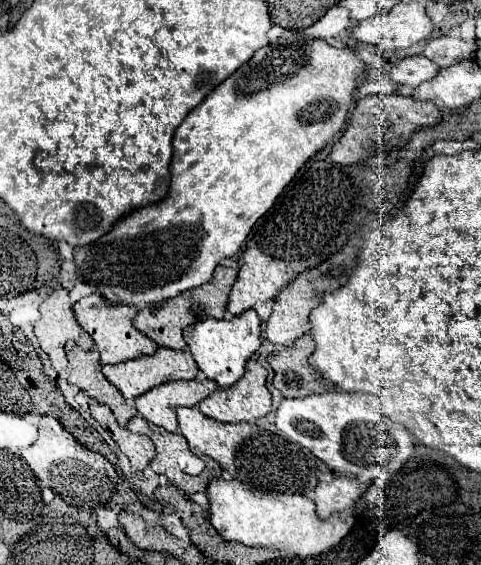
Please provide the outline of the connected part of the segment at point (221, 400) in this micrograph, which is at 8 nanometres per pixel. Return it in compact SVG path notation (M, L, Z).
M254 358L246 364L246 372L244 376L238 380L238 384L230 386L230 388L218 388L212 396L204 398L198 408L200 412L204 412L208 418L214 418L218 422L248 422L254 424L258 418L266 416L272 408L272 400L270 400L270 392L266 388L266 378L268 372L264 366L260 366Z

